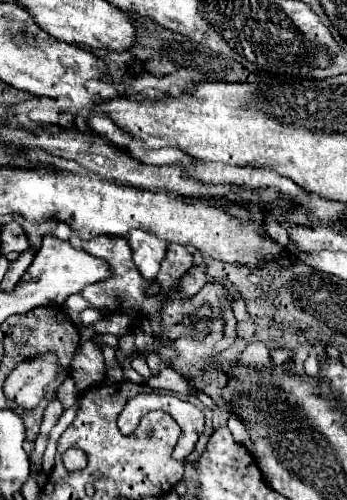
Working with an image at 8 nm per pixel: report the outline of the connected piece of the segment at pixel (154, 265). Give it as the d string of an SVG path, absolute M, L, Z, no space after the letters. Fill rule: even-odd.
M142 229L130 230L128 243L132 247L132 259L140 273L146 279L154 279L160 269L160 261L168 249L168 243Z

